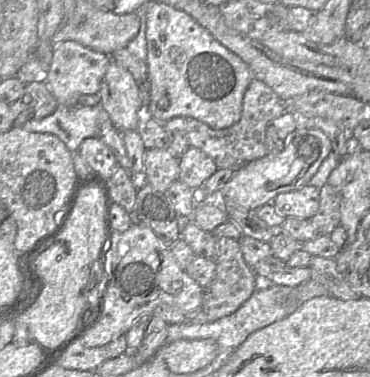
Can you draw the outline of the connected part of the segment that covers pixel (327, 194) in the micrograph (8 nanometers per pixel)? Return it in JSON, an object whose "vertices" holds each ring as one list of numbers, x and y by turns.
{"vertices":[[327,182,319,189,319,209,309,219,318,235,330,235,340,225,340,206,342,196,340,191]]}

